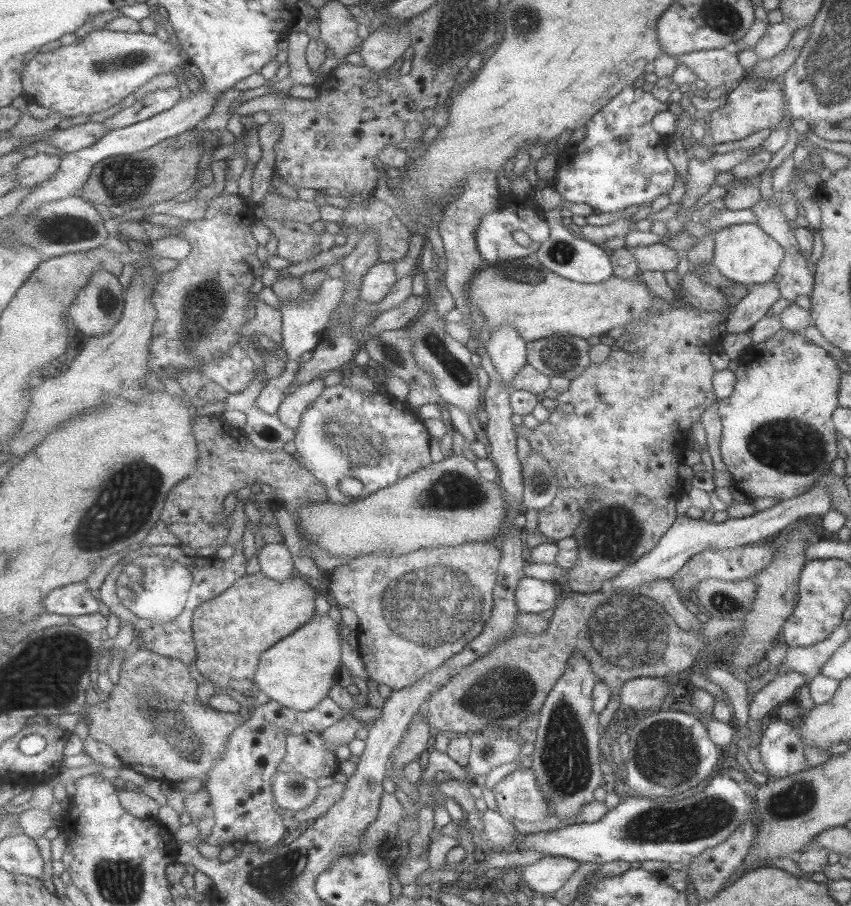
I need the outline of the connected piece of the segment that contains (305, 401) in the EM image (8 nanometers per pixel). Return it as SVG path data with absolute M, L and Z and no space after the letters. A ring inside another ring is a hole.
M324 376L315 379L311 384L301 386L297 392L291 394L282 404L279 416L285 424L293 430L301 428L304 414L309 410L308 406L316 403L327 390Z

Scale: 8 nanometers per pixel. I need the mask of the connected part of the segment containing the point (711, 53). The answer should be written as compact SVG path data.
M710 49L707 51L688 52L677 55L678 63L682 62L706 82L708 88L719 86L734 87L748 77L748 70L740 65L737 53L731 49Z

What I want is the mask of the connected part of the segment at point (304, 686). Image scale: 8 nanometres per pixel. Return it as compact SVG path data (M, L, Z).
M336 610L316 614L306 626L262 655L256 682L271 700L288 708L308 712L331 696L342 672L342 628L336 622Z

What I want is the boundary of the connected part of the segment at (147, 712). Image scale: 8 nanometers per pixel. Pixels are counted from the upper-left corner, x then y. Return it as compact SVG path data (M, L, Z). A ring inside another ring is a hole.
M140 648L125 658L122 664L120 680L110 687L111 697L104 707L89 711L90 735L100 742L106 742L118 751L125 766L146 776L175 785L181 779L207 779L218 760L228 752L228 744L238 728L246 724L246 718L240 713L229 713L214 708L211 704L202 704L198 697L200 682L192 676L192 668L187 661L170 658L150 648Z

